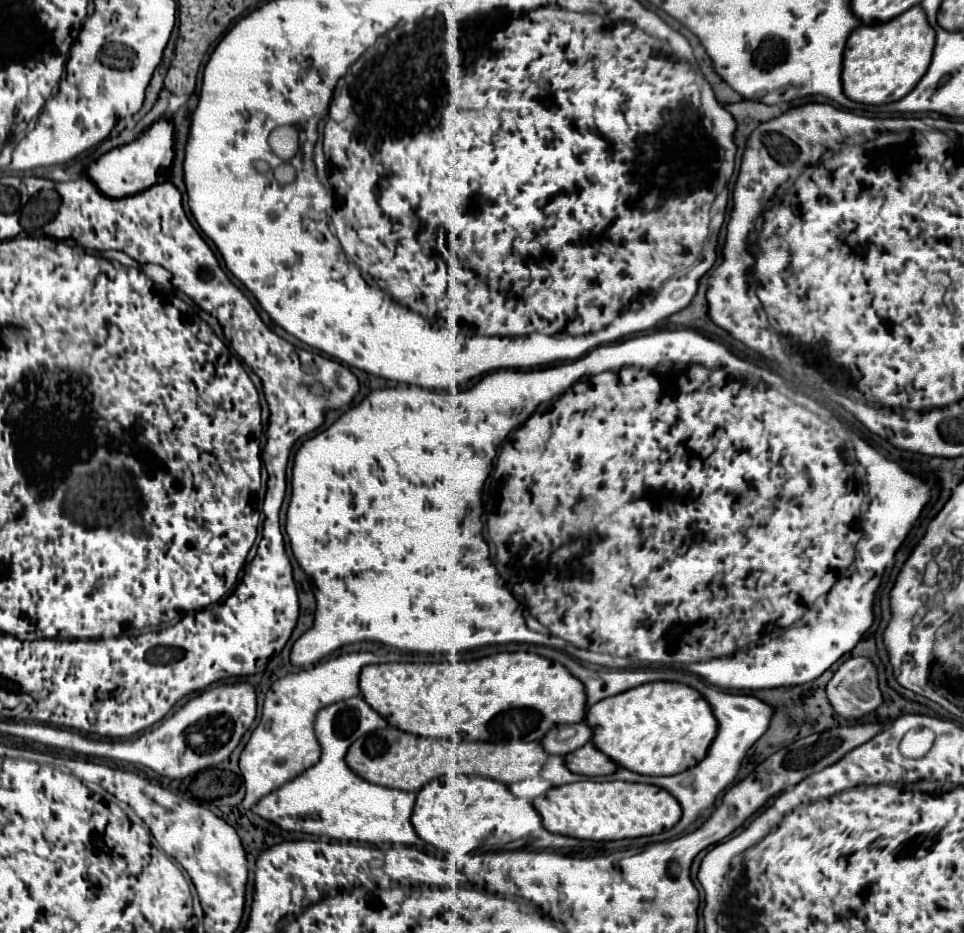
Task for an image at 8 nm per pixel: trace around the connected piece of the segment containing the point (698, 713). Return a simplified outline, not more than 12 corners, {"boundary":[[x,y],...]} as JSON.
{"boundary":[[649,682],[587,710],[593,744],[647,776],[705,758],[717,734],[691,686]]}

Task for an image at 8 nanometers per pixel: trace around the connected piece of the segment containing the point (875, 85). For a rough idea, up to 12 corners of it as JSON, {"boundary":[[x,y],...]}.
{"boundary":[[921,6],[857,26],[843,92],[889,104],[925,76],[935,30]]}

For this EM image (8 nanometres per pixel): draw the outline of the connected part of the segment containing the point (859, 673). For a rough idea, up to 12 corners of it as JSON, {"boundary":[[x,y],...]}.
{"boundary":[[849,658],[827,684],[839,716],[881,704],[877,668]]}

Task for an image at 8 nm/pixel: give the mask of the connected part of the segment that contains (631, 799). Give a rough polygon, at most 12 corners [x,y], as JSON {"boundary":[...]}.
{"boundary":[[573,782],[533,800],[579,840],[653,836],[681,818],[663,788]]}

